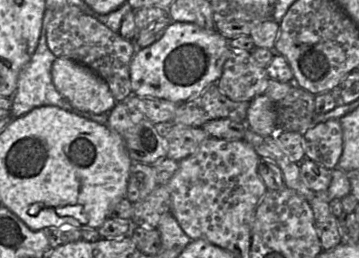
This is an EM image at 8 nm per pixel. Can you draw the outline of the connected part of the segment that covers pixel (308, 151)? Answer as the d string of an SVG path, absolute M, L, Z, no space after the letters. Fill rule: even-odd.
M339 119L320 122L303 135L305 158L321 164L328 170L337 168L343 151L343 134Z

